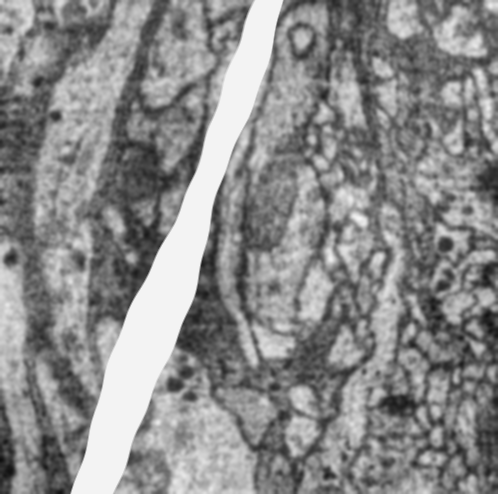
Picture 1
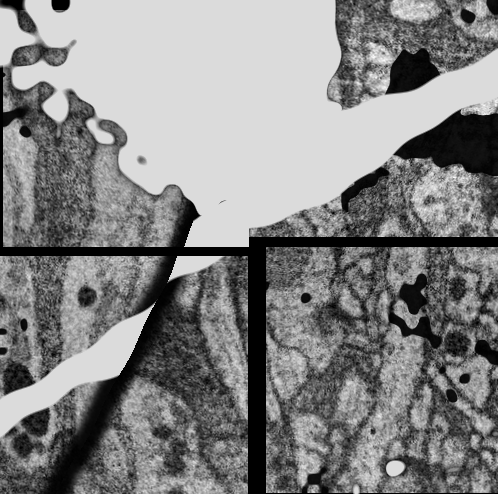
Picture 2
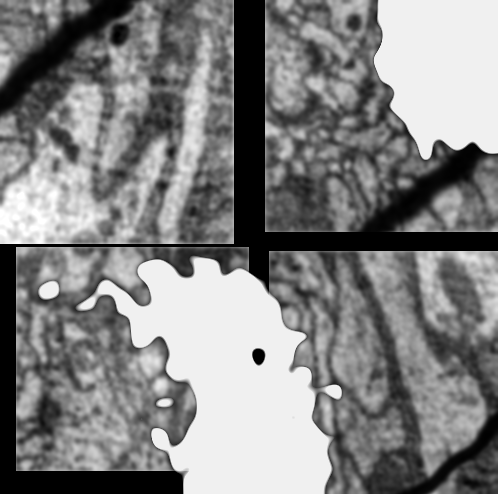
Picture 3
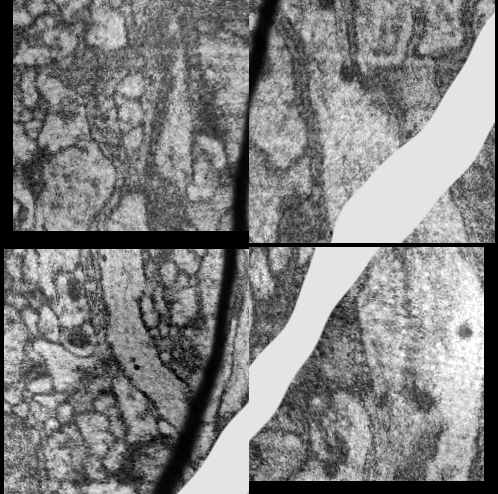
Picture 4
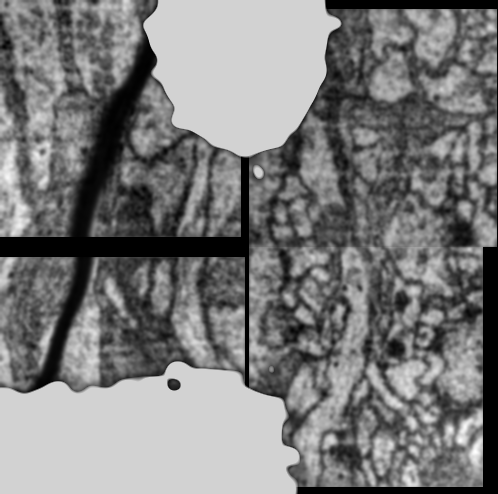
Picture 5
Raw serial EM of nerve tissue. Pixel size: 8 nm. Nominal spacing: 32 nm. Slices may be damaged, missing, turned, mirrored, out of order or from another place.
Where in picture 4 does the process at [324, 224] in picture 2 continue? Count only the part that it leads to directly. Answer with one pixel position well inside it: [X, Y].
[202, 215]

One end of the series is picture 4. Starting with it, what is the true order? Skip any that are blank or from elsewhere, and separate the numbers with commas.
4, 2, 5, 1, 3

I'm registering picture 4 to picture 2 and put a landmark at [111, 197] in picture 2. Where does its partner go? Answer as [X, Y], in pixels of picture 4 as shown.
[446, 238]

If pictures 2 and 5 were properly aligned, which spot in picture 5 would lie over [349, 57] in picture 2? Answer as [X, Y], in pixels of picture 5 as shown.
[339, 144]

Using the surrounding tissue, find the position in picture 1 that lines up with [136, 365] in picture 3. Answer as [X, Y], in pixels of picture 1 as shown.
[402, 109]

